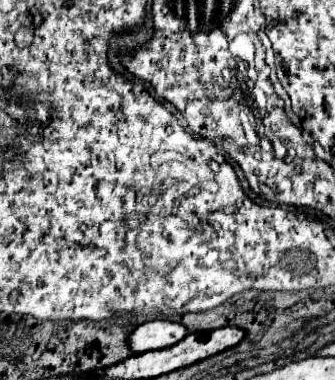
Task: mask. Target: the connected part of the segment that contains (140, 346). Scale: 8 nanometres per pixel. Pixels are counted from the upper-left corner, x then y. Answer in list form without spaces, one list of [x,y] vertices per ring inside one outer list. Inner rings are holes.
[[[151,320],[141,324],[131,336],[129,346],[135,354],[143,354],[149,350],[161,350],[177,344],[189,334],[189,330],[179,322],[169,320]]]

